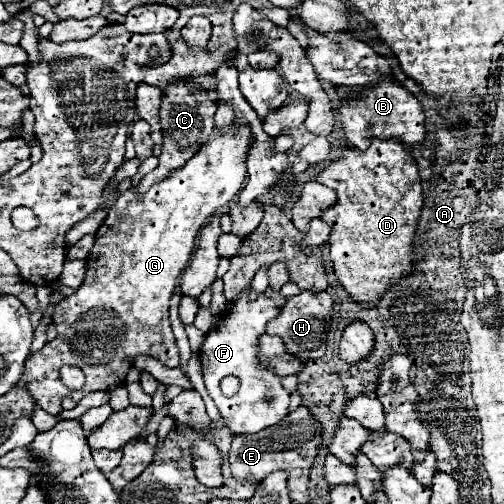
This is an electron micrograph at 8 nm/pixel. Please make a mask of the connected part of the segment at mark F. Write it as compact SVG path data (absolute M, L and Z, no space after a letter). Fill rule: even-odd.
M249 288L243 292L243 296L235 302L231 302L231 308L223 314L223 326L215 332L209 332L205 336L205 342L201 346L201 370L203 370L203 382L209 392L209 396L215 400L227 428L235 434L253 434L267 426L277 424L283 416L287 416L289 410L289 392L281 386L281 378L275 376L269 368L257 362L257 336L265 332L265 324L273 320L281 306L267 300L265 296L259 296L255 302L247 300ZM235 374L241 380L239 394L227 398L219 390L219 380L223 376Z

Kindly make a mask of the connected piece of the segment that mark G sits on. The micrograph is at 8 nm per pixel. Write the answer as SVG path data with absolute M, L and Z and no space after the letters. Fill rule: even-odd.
M235 126L223 134L215 130L211 140L185 166L153 184L141 198L127 190L115 200L85 260L89 270L83 284L53 310L57 338L27 358L17 382L19 388L31 392L45 412L59 414L59 404L65 396L79 402L89 392L111 392L123 386L139 354L153 356L169 368L179 364L179 350L169 322L169 302L177 276L193 254L201 226L219 208L227 206L245 182L243 148L247 148L247 132L235 136ZM63 364L83 370L85 386L81 390L63 386L59 376Z

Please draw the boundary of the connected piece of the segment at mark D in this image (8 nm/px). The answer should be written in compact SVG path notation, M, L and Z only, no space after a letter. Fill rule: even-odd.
M373 138L367 150L339 148L339 156L315 180L337 192L337 202L319 216L331 226L329 256L335 276L353 300L375 304L397 278L411 272L411 244L423 206L417 164L399 140Z

